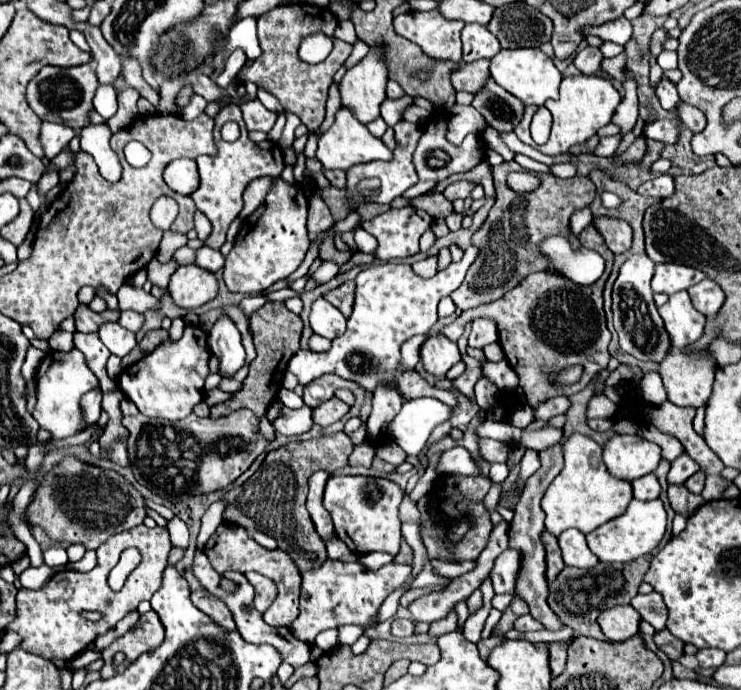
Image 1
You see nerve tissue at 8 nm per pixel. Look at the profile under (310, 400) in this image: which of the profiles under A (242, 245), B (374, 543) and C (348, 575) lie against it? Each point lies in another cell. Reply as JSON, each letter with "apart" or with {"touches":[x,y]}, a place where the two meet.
{"A":"apart","B":"apart","C":"apart"}

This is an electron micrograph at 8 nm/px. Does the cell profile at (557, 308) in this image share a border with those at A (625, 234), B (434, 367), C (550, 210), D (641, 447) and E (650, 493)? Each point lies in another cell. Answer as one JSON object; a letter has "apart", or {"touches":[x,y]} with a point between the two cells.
{"A":{"touches":[603,239]},"B":{"touches":[447,337]},"C":{"touches":[503,294]},"D":"apart","E":"apart"}

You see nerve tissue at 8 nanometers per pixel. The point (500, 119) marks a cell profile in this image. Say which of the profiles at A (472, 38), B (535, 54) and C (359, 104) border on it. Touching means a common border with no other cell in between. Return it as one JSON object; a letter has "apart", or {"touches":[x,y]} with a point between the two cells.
{"A":"apart","B":{"touches":[508,91]},"C":"apart"}

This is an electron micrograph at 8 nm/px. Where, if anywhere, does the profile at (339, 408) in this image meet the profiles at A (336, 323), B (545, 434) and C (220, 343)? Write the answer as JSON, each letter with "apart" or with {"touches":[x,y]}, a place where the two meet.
{"A":"apart","B":"apart","C":"apart"}

